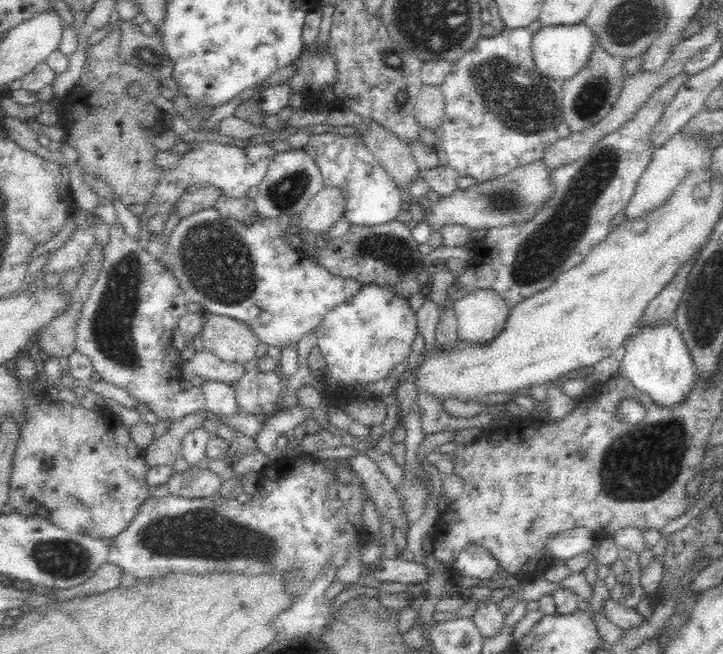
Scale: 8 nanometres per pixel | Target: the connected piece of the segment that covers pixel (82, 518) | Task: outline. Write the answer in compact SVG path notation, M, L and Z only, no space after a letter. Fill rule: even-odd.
M54 397L42 399L31 412L31 418L27 419L21 428L21 435L15 448L15 455L11 468L10 491L7 501L7 509L16 514L44 519L70 534L84 534L91 538L110 541L121 534L136 517L140 506L149 497L150 486L147 485L147 472L149 469L145 459L145 451L131 438L128 432L130 426L124 424L120 416L113 413L107 406L99 411L91 411L83 407L78 401L74 404L57 400Z

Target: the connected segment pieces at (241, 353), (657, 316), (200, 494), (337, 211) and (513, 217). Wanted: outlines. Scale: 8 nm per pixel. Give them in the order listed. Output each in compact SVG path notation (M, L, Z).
M204 313L200 334L203 348L224 362L245 365L261 352L259 338L253 330L246 323L229 316Z
M696 251L684 264L678 269L674 278L666 283L662 292L647 304L645 312L640 318L638 325L655 325L656 323L674 322L674 316L678 304L682 301L686 284L688 284L688 274L694 266L694 260L698 258L699 252Z
M188 468L171 476L167 480L167 485L170 495L194 499L213 497L215 493L220 492L223 482L224 480L207 468L200 470Z
M323 186L297 216L298 224L316 236L326 235L332 224L343 217L345 206L345 194L339 188Z
M539 159L528 165L518 166L508 174L487 181L477 182L466 189L456 189L450 196L433 201L425 220L431 230L440 231L445 224L461 224L471 230L498 228L518 222L528 222L544 206L554 192L550 171Z

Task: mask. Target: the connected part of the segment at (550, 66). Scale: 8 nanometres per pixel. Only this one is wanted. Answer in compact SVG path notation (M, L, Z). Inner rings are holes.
M585 23L567 26L542 27L533 35L533 60L537 72L544 77L561 79L563 82L578 75L586 67L593 50L593 33Z

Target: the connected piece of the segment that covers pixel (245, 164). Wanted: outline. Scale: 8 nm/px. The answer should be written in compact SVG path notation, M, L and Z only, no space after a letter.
M196 141L190 144L191 149L180 154L182 158L169 170L163 170L154 186L154 196L146 200L145 211L139 215L140 219L147 220L149 234L161 234L161 240L167 245L163 235L165 222L170 214L172 205L178 202L181 194L193 184L212 185L220 189L221 194L227 197L240 198L252 186L258 186L265 177L268 166L274 161L276 152L268 143L260 143L247 148L238 148L228 144L214 143L212 141Z

